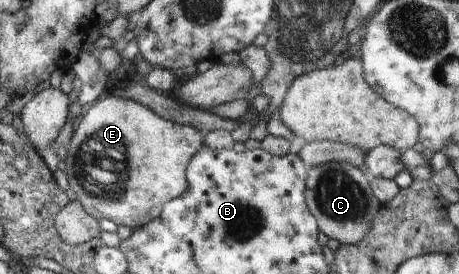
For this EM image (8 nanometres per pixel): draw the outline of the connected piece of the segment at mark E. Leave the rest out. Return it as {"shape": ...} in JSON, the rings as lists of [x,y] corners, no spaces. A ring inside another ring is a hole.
{"shape":[[[105,94],[100,99],[98,99],[93,105],[90,105],[88,109],[85,109],[83,114],[80,116],[81,120],[78,122],[78,125],[75,125],[75,130],[71,136],[69,145],[67,146],[68,158],[66,162],[66,170],[68,176],[68,182],[70,189],[76,193],[78,202],[83,206],[85,211],[97,220],[106,220],[114,222],[118,227],[124,225],[130,230],[134,230],[138,227],[143,227],[146,223],[157,219],[164,208],[164,205],[168,201],[172,201],[180,195],[184,195],[184,191],[188,189],[188,183],[186,182],[185,172],[192,159],[192,155],[196,155],[204,145],[204,137],[200,134],[200,131],[197,131],[194,127],[182,125],[163,117],[160,117],[157,113],[154,113],[147,106],[138,103],[137,101],[131,99],[123,99],[120,97],[114,97],[114,95]],[[106,173],[112,173],[108,179],[114,179],[114,183],[106,185]]]}

